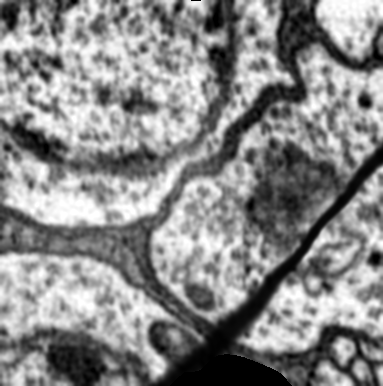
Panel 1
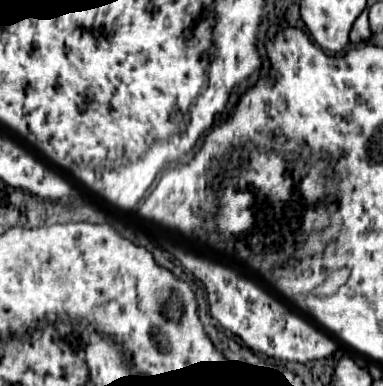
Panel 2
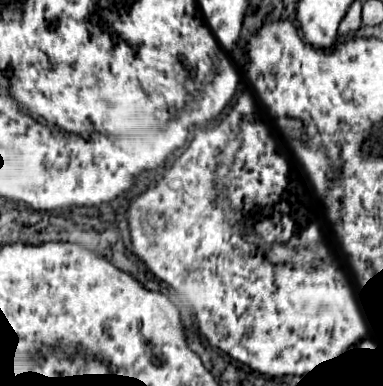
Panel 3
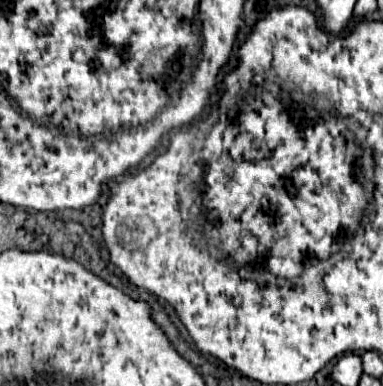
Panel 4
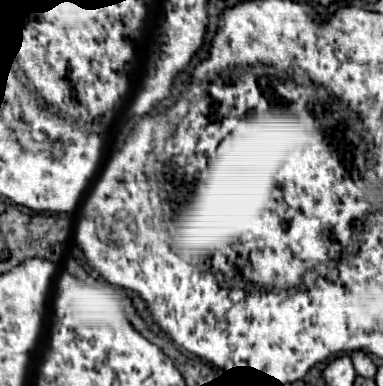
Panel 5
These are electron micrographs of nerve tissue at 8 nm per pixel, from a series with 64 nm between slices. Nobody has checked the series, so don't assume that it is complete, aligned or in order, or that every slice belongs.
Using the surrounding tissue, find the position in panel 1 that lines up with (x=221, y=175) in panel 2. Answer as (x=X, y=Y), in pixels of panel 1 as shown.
(x=249, y=166)

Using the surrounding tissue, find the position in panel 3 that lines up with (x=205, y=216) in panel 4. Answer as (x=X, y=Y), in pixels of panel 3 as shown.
(x=222, y=206)

